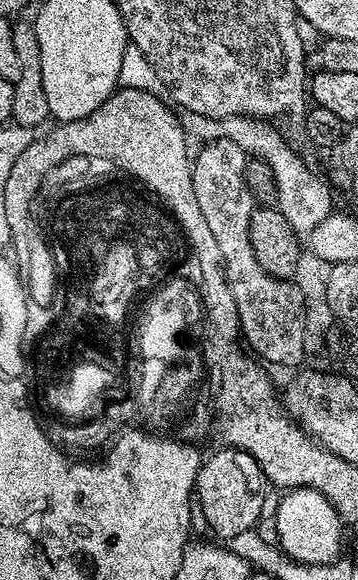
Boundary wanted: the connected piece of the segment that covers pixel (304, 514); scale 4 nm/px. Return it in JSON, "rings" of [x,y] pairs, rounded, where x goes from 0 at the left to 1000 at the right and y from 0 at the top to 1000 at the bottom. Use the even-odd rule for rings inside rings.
{"rings":[[[818,841],[796,847],[771,876],[771,924],[779,947],[844,972],[922,972],[953,957],[955,898],[936,872],[888,845]]]}

